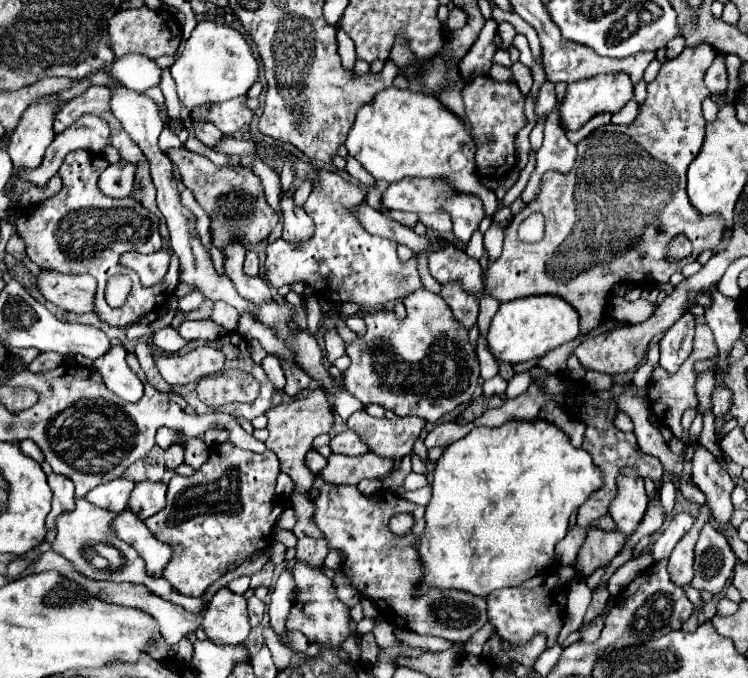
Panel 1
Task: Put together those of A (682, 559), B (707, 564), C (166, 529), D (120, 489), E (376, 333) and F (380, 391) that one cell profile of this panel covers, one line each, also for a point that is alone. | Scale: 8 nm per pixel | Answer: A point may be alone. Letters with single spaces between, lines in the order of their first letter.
A
B
C
D
E F

